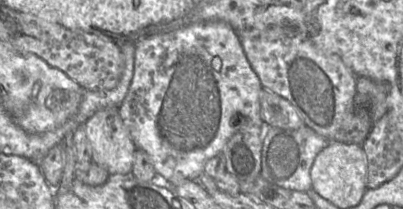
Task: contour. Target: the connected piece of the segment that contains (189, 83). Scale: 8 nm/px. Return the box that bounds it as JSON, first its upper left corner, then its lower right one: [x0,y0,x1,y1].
[117,20,262,188]

